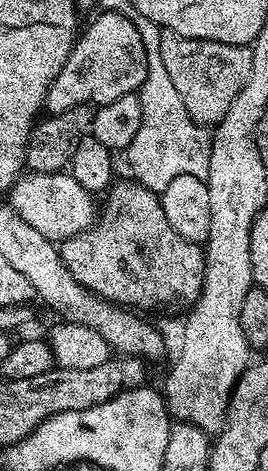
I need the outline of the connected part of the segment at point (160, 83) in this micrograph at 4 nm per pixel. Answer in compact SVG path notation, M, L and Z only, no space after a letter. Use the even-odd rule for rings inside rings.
M145 48L147 54L147 78L139 89L143 106L143 123L139 125L139 134L127 150L132 179L152 192L160 193L167 185L179 178L179 174L191 174L195 178L209 179L209 146L211 132L208 127L194 122L187 114L175 85L163 66L163 54Z

